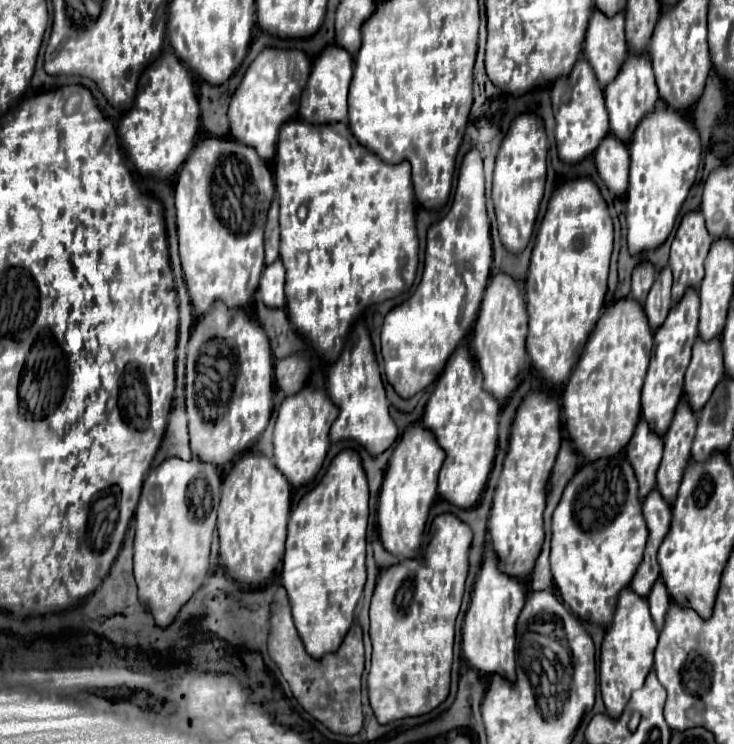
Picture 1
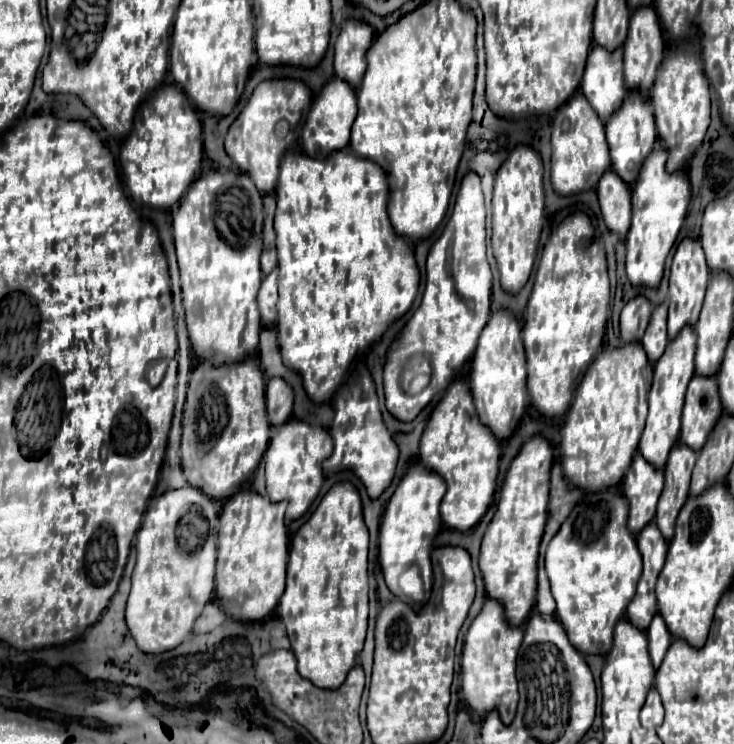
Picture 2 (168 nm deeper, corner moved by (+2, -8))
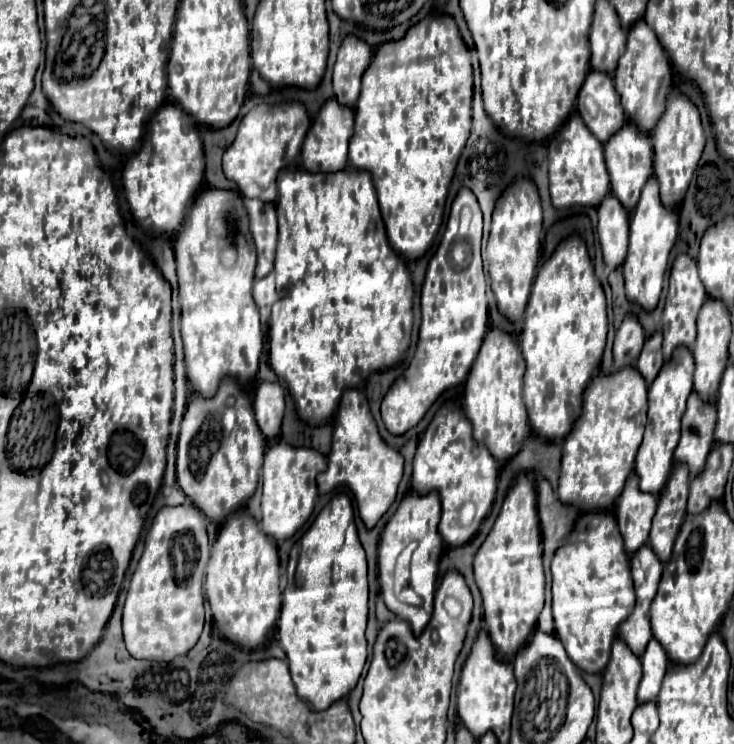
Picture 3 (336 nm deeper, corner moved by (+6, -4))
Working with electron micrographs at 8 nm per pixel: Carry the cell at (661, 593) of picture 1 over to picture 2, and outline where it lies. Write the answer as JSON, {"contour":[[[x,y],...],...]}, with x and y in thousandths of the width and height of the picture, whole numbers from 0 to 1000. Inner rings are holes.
{"contour":[[[899,825],[891,828],[880,855],[883,855],[883,876],[886,876],[888,895],[891,895],[891,901],[896,901],[896,895],[902,892],[905,879],[907,879],[913,863],[916,863],[916,855],[913,855],[913,849],[910,849],[910,844],[907,844],[907,839],[905,839]]]}

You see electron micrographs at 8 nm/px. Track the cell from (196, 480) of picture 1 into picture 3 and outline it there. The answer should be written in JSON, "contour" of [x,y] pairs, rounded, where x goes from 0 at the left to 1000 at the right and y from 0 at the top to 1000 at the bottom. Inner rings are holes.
{"contour":[[[264,677],[223,680],[207,699],[207,707],[199,718],[196,742],[185,761],[185,769],[177,777],[177,790],[172,798],[166,847],[174,876],[183,884],[199,887],[223,887],[232,890],[243,879],[253,879],[272,858],[278,841],[278,758],[286,747],[286,731],[281,720],[283,696]]]}

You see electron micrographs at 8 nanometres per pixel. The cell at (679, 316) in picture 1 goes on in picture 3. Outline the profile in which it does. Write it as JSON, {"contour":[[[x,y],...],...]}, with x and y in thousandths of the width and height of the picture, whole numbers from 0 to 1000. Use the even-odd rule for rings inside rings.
{"contour":[[[924,465],[913,484],[905,487],[902,497],[883,522],[883,573],[877,591],[866,610],[866,637],[872,640],[872,659],[899,664],[907,653],[907,640],[918,624],[918,602],[926,589],[926,562],[935,551],[937,530],[943,527],[946,481],[935,465]]]}

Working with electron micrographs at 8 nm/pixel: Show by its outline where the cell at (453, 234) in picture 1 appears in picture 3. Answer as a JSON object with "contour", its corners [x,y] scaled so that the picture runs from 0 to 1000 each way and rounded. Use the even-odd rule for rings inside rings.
{"contour":[[[627,253],[616,272],[602,325],[583,352],[572,403],[575,435],[561,489],[548,503],[548,508],[537,511],[520,535],[520,565],[534,583],[550,583],[567,573],[605,524],[635,511],[662,444],[673,440],[666,429],[673,399],[665,399],[659,358],[654,347],[654,325],[657,285],[651,269],[640,253]]]}

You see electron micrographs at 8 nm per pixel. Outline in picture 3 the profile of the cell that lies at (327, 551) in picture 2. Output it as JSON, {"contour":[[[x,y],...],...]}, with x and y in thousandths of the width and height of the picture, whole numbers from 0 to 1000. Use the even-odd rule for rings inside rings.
{"contour":[[[471,664],[455,667],[431,694],[420,715],[403,728],[398,745],[401,769],[392,772],[392,788],[384,798],[384,820],[379,839],[381,868],[390,876],[398,914],[406,935],[420,941],[428,954],[447,952],[455,941],[477,933],[485,922],[499,890],[499,831],[501,831],[501,780],[499,780],[499,742],[488,726],[482,702],[482,683]]]}

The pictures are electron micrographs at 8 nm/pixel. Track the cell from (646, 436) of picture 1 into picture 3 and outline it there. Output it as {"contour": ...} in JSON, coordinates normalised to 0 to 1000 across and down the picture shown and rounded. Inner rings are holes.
{"contour":[[[861,634],[839,675],[842,710],[847,715],[853,742],[858,745],[883,728],[886,702],[896,680],[894,664],[875,661],[869,651],[872,651],[872,642],[866,634]]]}

